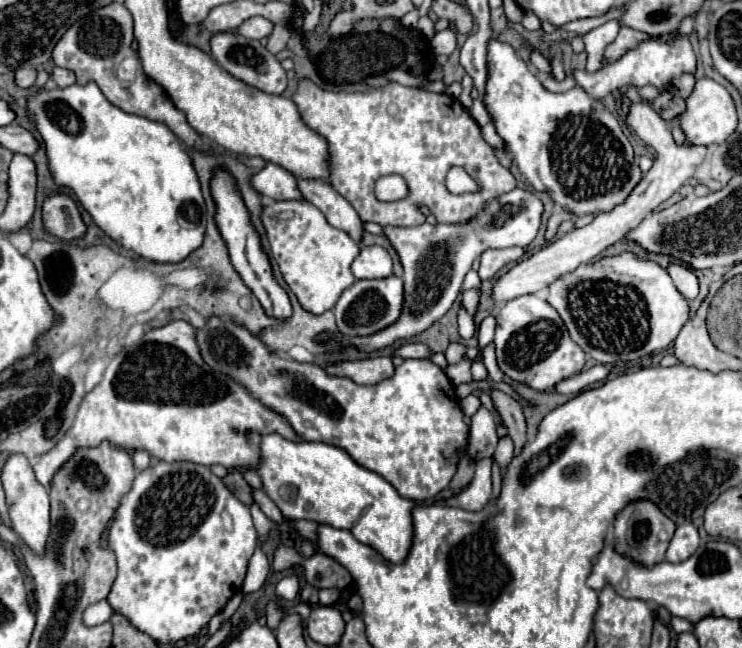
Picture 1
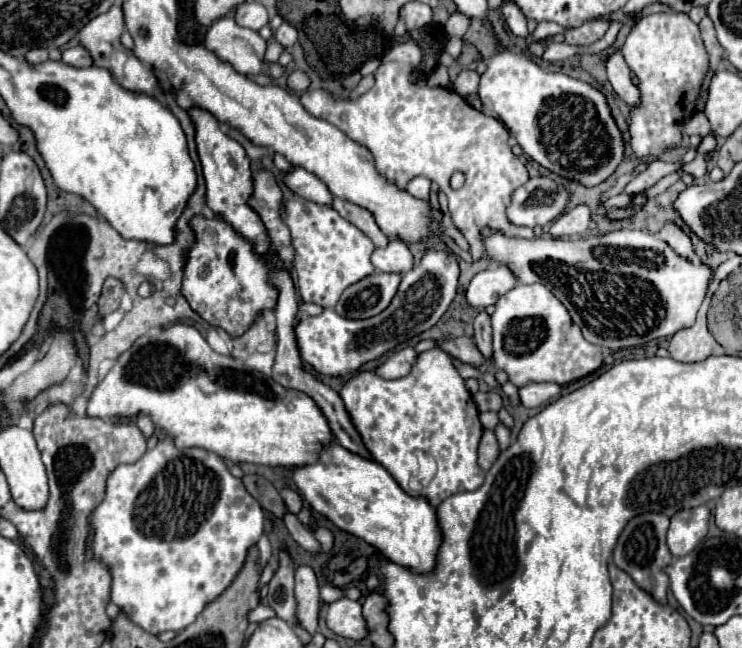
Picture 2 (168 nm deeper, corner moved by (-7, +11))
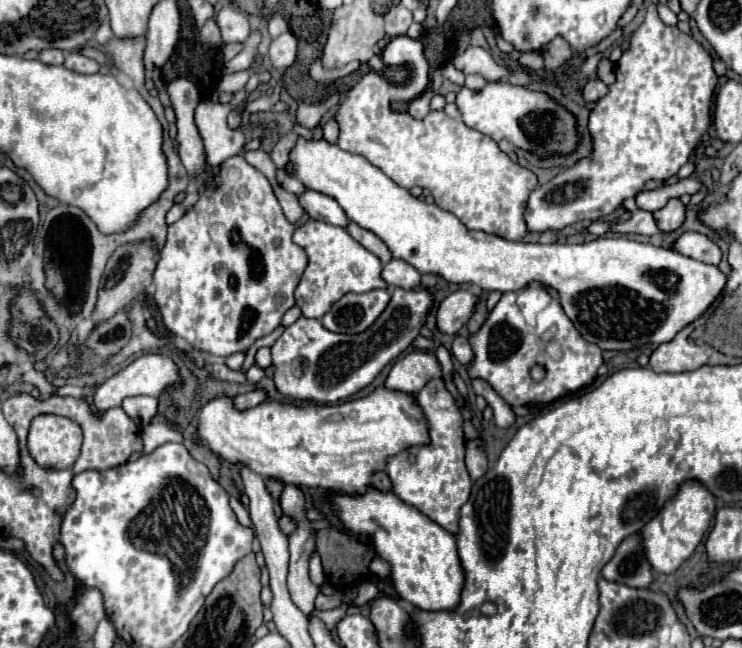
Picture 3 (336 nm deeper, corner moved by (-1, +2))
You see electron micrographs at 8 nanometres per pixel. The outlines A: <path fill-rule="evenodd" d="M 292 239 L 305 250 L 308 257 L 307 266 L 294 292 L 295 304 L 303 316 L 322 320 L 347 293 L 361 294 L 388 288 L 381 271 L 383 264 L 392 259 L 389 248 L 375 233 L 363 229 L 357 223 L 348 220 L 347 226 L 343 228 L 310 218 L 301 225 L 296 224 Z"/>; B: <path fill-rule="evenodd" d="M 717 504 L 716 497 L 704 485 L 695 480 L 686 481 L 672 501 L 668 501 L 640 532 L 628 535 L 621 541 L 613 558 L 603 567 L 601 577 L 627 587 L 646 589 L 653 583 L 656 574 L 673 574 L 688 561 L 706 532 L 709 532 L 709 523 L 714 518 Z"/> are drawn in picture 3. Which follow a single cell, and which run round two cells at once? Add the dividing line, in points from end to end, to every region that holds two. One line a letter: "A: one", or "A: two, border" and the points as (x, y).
A: two, border (344, 227), (363, 245), (382, 264)
B: two, border (640, 532), (645, 556), (655, 574)

